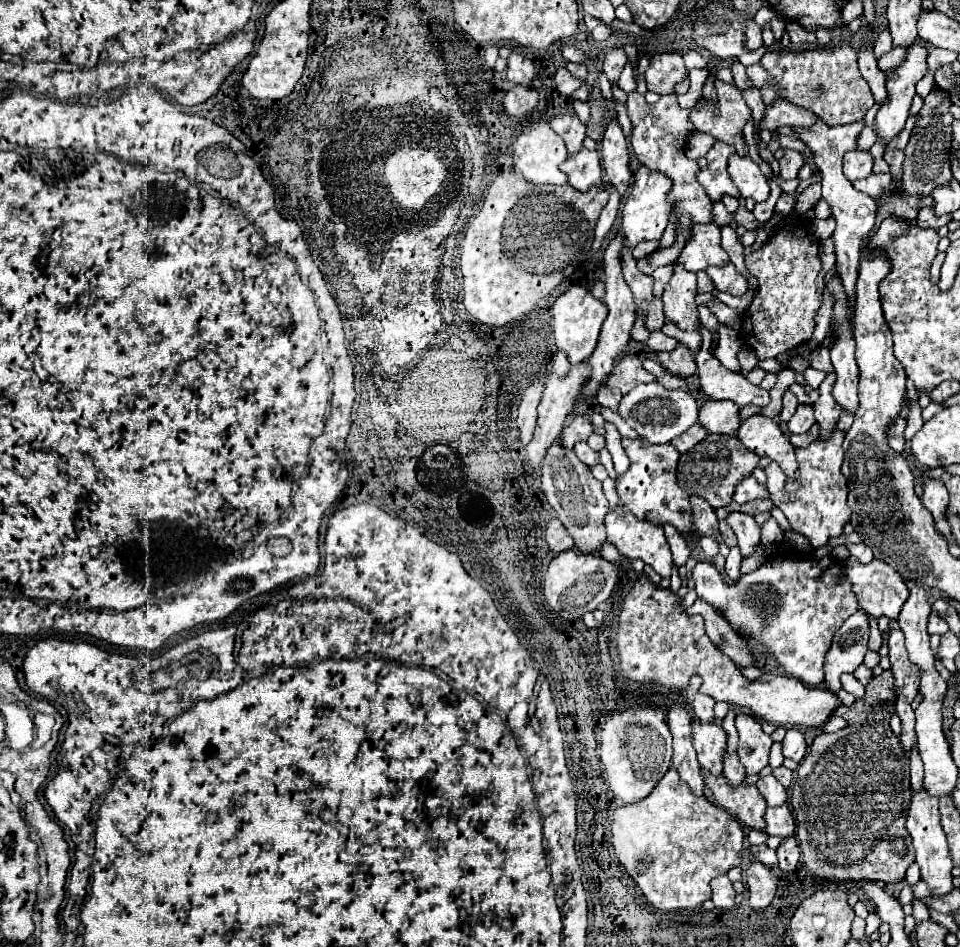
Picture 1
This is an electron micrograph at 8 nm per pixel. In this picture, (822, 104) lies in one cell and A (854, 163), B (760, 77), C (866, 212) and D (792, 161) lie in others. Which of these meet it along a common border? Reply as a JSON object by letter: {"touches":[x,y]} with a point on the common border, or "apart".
{"A":"apart","B":{"touches":[770,74]},"C":{"touches":[840,124]},"D":"apart"}

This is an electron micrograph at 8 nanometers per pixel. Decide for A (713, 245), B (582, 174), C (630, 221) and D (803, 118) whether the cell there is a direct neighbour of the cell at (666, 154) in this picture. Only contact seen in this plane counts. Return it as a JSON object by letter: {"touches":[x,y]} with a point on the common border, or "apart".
{"A":{"touches":[703,222]},"B":"apart","C":{"touches":[667,177]},"D":"apart"}

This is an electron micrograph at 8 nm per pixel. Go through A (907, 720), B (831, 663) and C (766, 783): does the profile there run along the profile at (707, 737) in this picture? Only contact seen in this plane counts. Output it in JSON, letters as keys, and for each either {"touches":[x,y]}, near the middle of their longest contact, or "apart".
{"A":"apart","B":"apart","C":"apart"}

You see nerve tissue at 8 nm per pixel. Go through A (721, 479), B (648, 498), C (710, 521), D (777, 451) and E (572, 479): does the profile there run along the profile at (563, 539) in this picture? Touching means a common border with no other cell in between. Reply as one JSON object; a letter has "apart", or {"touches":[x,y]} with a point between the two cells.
{"A":"apart","B":"apart","C":"apart","D":"apart","E":{"touches":[569,535]}}

